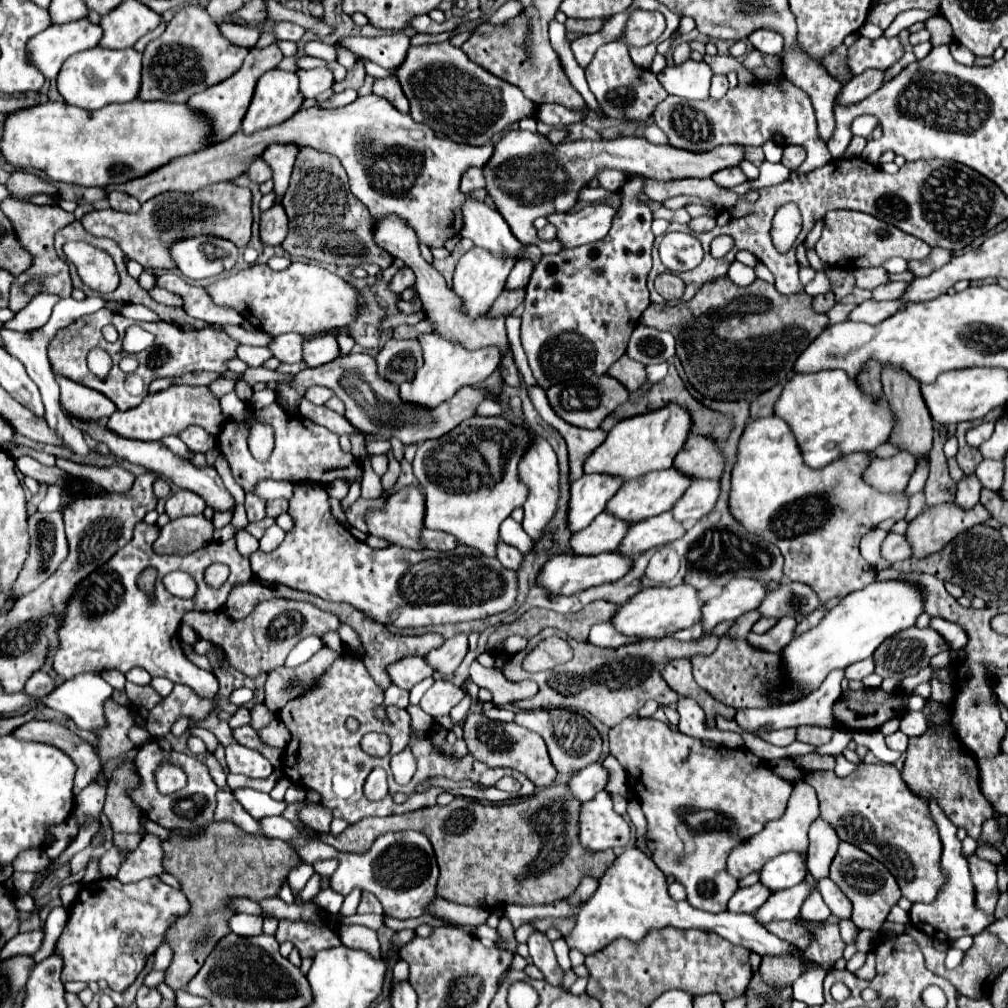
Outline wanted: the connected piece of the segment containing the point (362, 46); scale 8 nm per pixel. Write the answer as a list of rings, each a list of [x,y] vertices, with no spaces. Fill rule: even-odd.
[[[403,33],[393,35],[379,35],[379,37],[343,37],[339,41],[343,47],[353,51],[357,57],[365,57],[387,71],[393,71],[405,59],[409,49],[409,37]]]

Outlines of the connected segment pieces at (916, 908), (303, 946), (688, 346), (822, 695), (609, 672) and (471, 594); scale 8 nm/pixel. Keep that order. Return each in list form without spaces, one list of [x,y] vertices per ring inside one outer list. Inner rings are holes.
[[[935,801],[929,803],[929,809],[931,809],[931,819],[935,821],[935,825],[939,829],[939,837],[943,843],[941,873],[945,877],[945,883],[943,883],[943,889],[939,891],[939,897],[933,903],[929,903],[929,905],[915,903],[911,907],[913,925],[917,929],[921,929],[923,933],[927,933],[933,941],[955,941],[957,937],[963,937],[963,935],[977,935],[987,925],[991,925],[995,921],[995,917],[989,917],[975,907],[975,891],[973,891],[973,883],[969,877],[967,859],[961,855],[961,841],[955,837],[957,827],[945,817],[945,813],[941,811],[941,807]]]
[[[289,919],[279,921],[275,939],[279,943],[291,941],[299,949],[301,957],[315,957],[315,953],[323,949],[341,945],[339,935],[335,931],[329,931],[327,927],[315,927],[303,921],[289,921]]]
[[[721,277],[721,281],[703,285],[699,293],[687,303],[651,303],[639,321],[653,329],[669,331],[675,337],[677,357],[681,359],[687,381],[703,397],[717,401],[751,401],[759,393],[775,387],[777,383],[783,383],[787,375],[793,371],[795,359],[829,325],[827,315],[817,315],[811,309],[811,301],[805,291],[787,297],[763,279],[755,279],[749,287],[737,287],[729,281],[729,277]]]
[[[833,671],[829,673],[831,677],[827,677],[823,681],[823,685],[807,695],[805,699],[795,701],[795,705],[785,705],[785,707],[777,707],[777,709],[739,709],[737,711],[737,725],[751,735],[757,735],[757,731],[773,731],[773,729],[785,729],[785,727],[801,727],[801,725],[835,725],[835,719],[831,717],[831,705],[835,703],[835,699],[839,699],[841,695],[841,679],[843,679],[843,671]]]
[[[543,629],[535,637],[529,639],[527,649],[521,653],[513,655],[505,663],[505,677],[511,681],[521,681],[521,679],[533,679],[539,685],[539,693],[533,695],[531,699],[517,701],[515,707],[519,709],[571,709],[571,711],[589,711],[593,717],[597,717],[603,725],[615,727],[619,721],[625,717],[637,713],[649,699],[661,703],[661,705],[673,705],[677,703],[677,695],[667,689],[667,683],[661,683],[661,671],[669,665],[673,659],[681,657],[693,657],[693,655],[709,655],[711,651],[717,649],[719,638],[715,635],[703,635],[703,639],[693,639],[693,641],[679,641],[673,637],[665,637],[659,641],[639,641],[639,643],[629,643],[619,649],[603,649],[595,647],[591,643],[579,643],[569,639],[563,631],[559,629]],[[557,635],[569,641],[573,647],[575,655],[571,661],[557,665],[551,671],[543,673],[527,673],[521,663],[525,655],[545,637]]]
[[[299,483],[295,485],[293,497],[289,499],[289,515],[295,519],[295,529],[285,535],[285,541],[271,553],[255,551],[251,559],[251,569],[257,579],[269,583],[289,585],[299,591],[307,591],[319,595],[325,601],[347,603],[365,617],[381,625],[393,625],[397,629],[407,627],[425,627],[439,623],[459,623],[485,619],[489,615],[507,611],[513,607],[517,597],[517,575],[511,569],[499,565],[497,559],[477,555],[471,549],[457,547],[451,553],[431,551],[431,549],[403,549],[399,545],[391,545],[387,549],[371,549],[363,541],[355,539],[349,529],[345,529],[339,521],[333,519],[327,503],[327,491],[321,485]]]

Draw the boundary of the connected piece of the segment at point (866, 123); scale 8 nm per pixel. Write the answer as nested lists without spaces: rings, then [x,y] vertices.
[[[861,115],[851,123],[851,133],[853,135],[861,135],[861,137],[869,137],[873,127],[877,125],[877,119],[871,115]]]

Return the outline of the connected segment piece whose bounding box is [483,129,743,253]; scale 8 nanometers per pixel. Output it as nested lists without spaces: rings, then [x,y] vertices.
[[[507,131],[497,143],[491,161],[483,167],[485,189],[497,211],[519,241],[537,245],[543,253],[559,253],[559,241],[541,243],[533,221],[553,213],[567,213],[579,201],[583,187],[595,179],[599,169],[619,169],[655,181],[675,181],[685,177],[711,177],[715,171],[735,167],[743,159],[739,145],[717,145],[707,153],[687,153],[673,145],[653,145],[645,137],[617,137],[609,141],[563,141],[553,145],[541,133]]]

